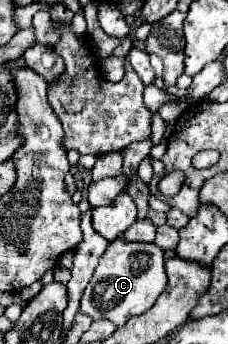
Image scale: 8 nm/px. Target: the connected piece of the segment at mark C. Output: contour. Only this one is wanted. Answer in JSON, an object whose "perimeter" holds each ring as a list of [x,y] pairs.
{"perimeter":[[[121,237],[113,239],[105,253],[99,257],[99,265],[91,283],[81,297],[81,311],[91,319],[111,319],[121,327],[129,317],[145,313],[157,297],[165,291],[165,259],[163,251],[155,243],[131,243]]]}

